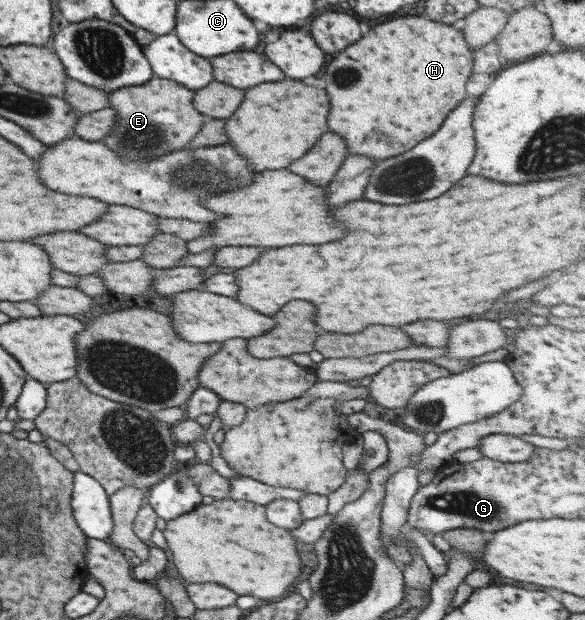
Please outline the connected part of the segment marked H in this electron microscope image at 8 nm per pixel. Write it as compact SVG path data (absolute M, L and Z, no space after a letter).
M399 17L375 25L357 43L345 47L325 67L323 81L329 97L327 129L345 141L349 155L365 155L384 160L403 154L417 141L439 129L445 115L467 97L465 82L473 69L473 50L467 47L463 35L449 25L433 23L423 17Z

